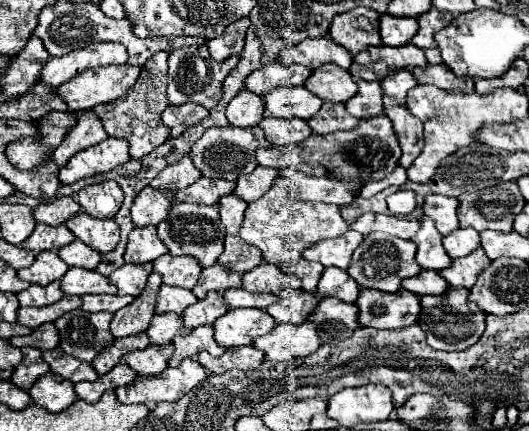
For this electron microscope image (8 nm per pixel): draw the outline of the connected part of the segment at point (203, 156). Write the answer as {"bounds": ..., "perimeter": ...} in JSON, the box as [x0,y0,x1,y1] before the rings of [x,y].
{"bounds":[189,126,271,180],"perimeter":[[[237,126],[209,128],[201,136],[201,140],[195,142],[195,146],[193,146],[189,156],[195,162],[195,166],[203,172],[203,176],[235,180],[239,174],[247,174],[247,172],[257,168],[255,150],[261,147],[269,148],[271,144],[265,140],[263,130],[259,126],[253,126],[253,128],[237,128]]]}

